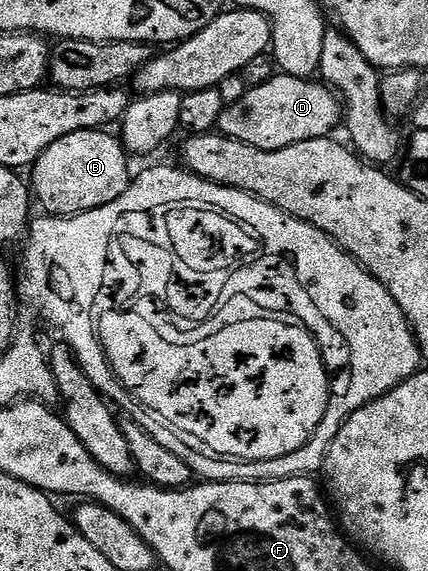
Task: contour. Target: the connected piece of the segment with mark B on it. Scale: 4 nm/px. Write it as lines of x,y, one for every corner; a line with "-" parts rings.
85,130
84,132
69,133
63,139
56,141
41,154
32,167
30,176
35,197
48,202
47,213
55,217
70,217
91,211
92,208
103,207
119,199
127,191
132,181
130,174
130,160
125,146
117,135
110,135
106,130

